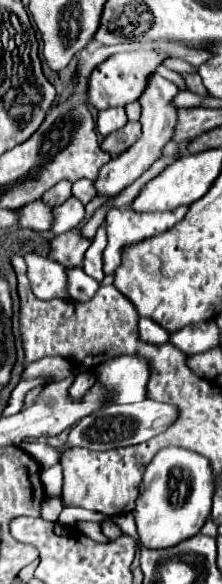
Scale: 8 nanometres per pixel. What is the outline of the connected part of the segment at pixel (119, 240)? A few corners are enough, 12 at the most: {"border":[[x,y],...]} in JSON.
{"border":[[188,207],[164,213],[113,208],[106,215],[104,273],[128,245],[172,229]]}

